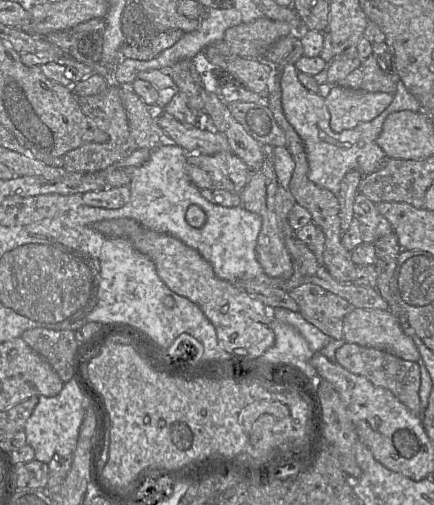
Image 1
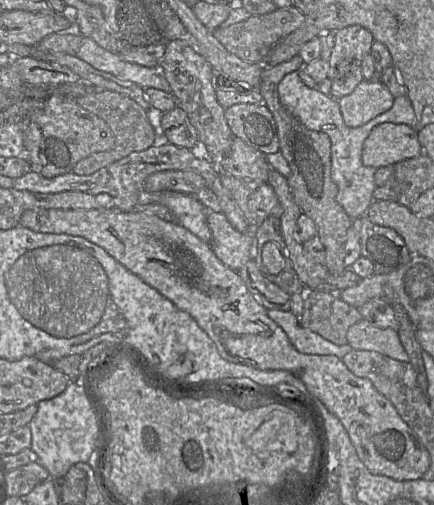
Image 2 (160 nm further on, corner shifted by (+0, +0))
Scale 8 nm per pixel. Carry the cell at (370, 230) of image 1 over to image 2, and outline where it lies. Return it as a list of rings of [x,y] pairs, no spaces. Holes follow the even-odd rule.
[[[361,218],[361,255],[375,265],[375,273],[385,274],[407,264],[412,253],[403,237],[394,229]]]

